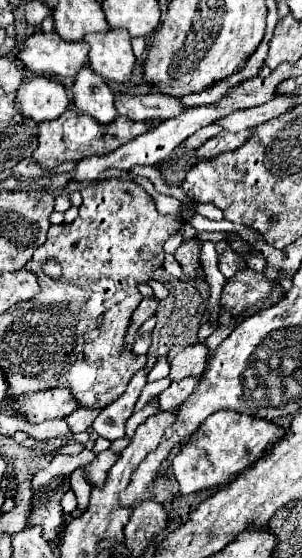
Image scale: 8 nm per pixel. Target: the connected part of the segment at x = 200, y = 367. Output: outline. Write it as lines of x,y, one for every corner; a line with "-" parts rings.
202,342
186,346
170,362
170,366
172,366
172,376
170,378
172,380
182,380
186,376
200,376
206,370
206,360
208,360
208,350

